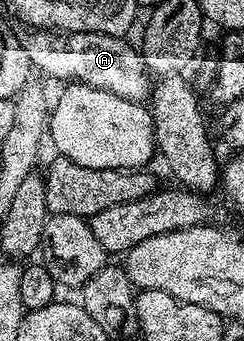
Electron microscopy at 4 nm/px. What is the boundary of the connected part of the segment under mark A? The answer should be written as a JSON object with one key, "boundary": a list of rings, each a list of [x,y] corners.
{"boundary":[[[28,27],[18,33],[25,54],[29,54],[32,69],[44,72],[55,80],[93,86],[117,94],[134,104],[150,101],[153,80],[145,71],[143,53],[123,36],[110,36],[104,32],[61,33],[46,28]]]}

